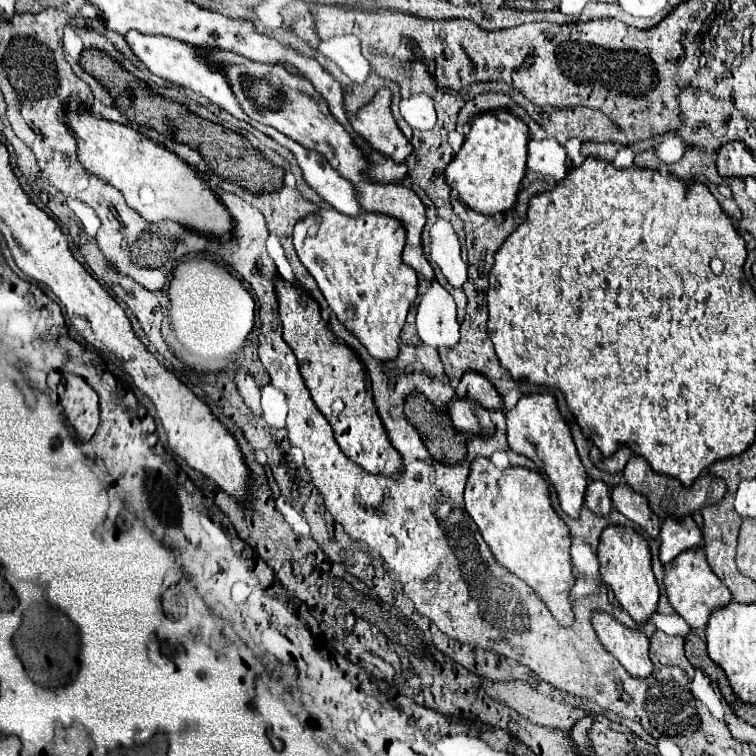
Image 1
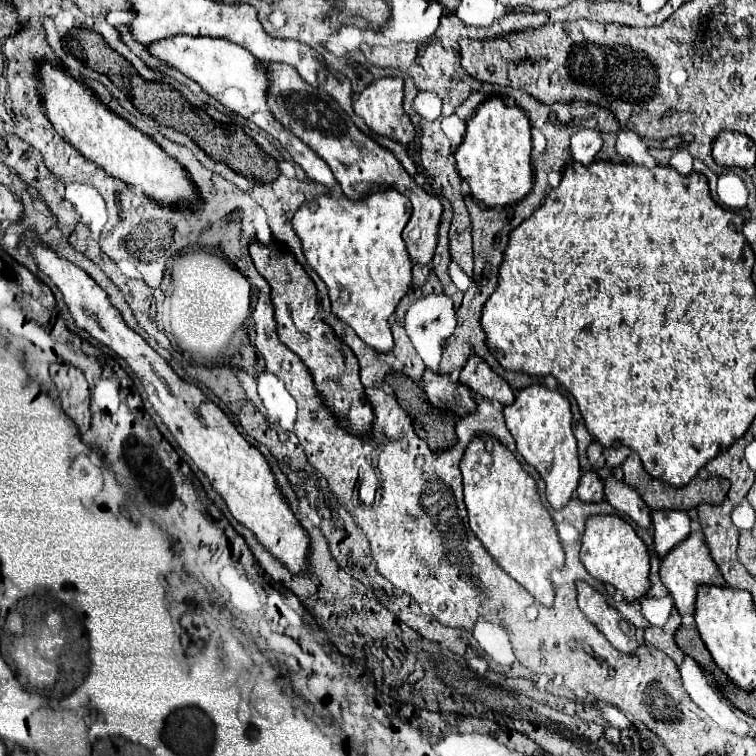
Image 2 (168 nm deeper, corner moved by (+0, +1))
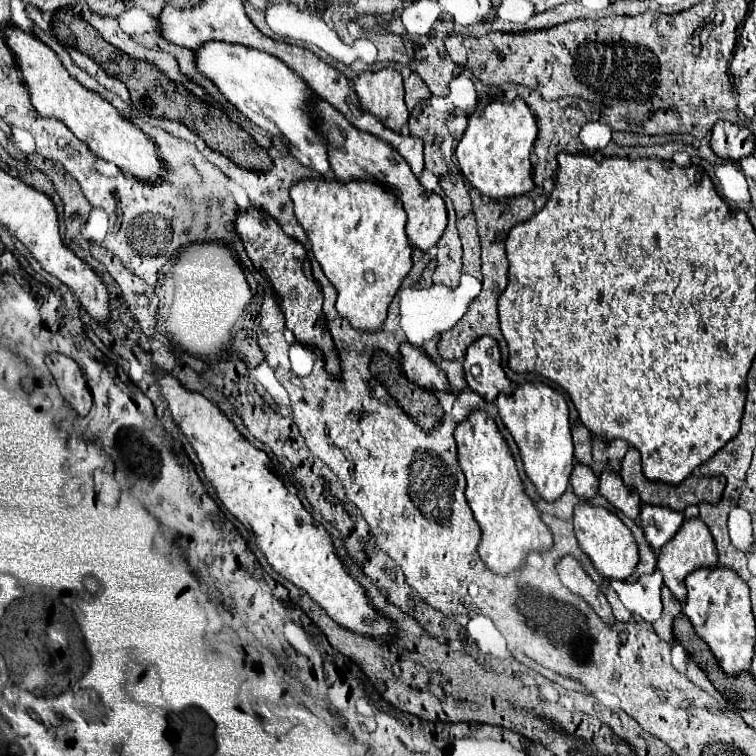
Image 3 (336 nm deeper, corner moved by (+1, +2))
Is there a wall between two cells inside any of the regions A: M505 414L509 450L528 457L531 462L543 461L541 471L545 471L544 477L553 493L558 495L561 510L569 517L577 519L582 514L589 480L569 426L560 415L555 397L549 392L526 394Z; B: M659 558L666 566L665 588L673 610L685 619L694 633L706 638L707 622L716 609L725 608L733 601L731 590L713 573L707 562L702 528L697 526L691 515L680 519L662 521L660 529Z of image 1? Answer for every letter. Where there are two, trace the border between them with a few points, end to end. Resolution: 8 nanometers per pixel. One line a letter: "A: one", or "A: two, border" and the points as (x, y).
A: one
B: two, border (702, 547), (685, 550), (667, 567)

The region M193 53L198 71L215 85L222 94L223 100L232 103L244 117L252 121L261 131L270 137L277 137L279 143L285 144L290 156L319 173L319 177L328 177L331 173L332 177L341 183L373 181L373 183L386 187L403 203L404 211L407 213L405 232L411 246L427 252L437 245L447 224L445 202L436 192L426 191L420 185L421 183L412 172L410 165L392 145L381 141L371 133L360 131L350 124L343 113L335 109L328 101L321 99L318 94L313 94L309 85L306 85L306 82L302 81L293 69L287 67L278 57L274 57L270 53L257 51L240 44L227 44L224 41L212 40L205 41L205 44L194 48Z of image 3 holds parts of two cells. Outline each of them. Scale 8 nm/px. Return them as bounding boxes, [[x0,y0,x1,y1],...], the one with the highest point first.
[[193,41,330,177],[307,94,447,252]]

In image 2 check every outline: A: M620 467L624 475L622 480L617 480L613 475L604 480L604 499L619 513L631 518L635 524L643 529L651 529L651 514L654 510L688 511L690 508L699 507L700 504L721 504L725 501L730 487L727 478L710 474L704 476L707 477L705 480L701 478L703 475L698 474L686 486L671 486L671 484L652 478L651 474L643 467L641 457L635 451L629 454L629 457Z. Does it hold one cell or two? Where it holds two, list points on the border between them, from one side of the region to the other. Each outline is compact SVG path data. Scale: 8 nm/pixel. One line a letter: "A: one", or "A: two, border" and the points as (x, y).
A: two, border (622, 480), (637, 492), (651, 511)

